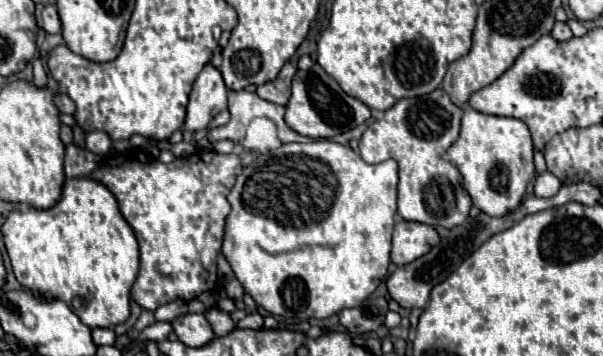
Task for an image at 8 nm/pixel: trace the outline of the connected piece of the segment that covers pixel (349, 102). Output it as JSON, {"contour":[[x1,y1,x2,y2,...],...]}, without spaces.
{"contour":[[313,65,309,71,297,71,291,83,291,97,289,103,285,107,285,123,311,139,329,139,335,137,339,133,351,131,357,125,365,123,371,117,371,111,365,103,361,103,359,99,347,95,339,83,329,77,319,65]]}

